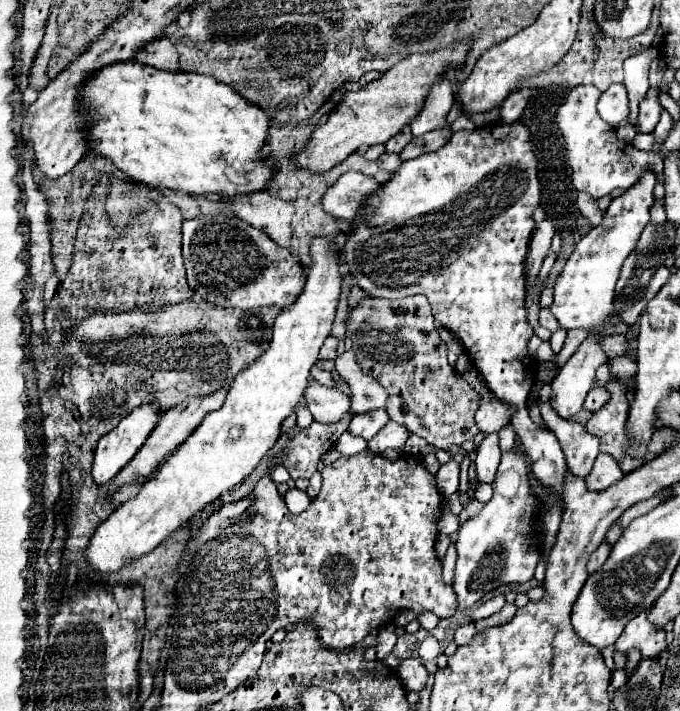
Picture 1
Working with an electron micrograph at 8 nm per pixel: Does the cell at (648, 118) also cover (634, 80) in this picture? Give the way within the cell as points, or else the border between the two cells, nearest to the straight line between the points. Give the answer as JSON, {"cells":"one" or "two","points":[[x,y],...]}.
{"cells":"two","points":[[636,126],[638,124],[639,104],[641,98],[643,94],[646,94],[648,92],[648,89],[651,86]]}

